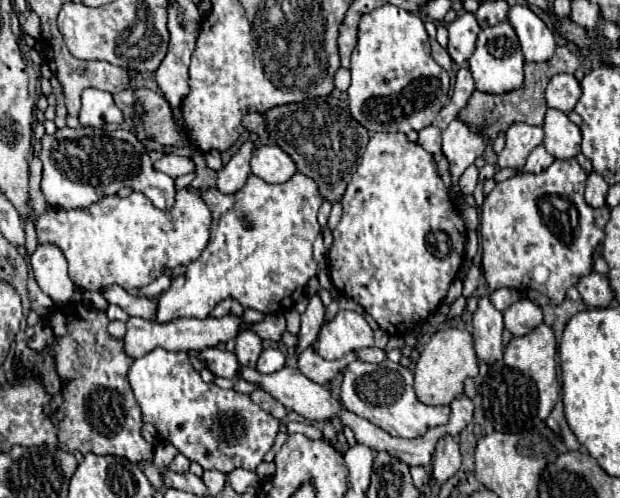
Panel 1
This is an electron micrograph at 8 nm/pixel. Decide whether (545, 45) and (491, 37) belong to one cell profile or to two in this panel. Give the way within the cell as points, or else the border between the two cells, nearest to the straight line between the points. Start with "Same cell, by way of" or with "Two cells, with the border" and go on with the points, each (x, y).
Two cells, with the border (507, 19), (510, 21), (510, 24), (512, 24), (514, 30), (516, 31), (516, 34), (518, 35), (518, 40), (524, 55), (525, 63)

